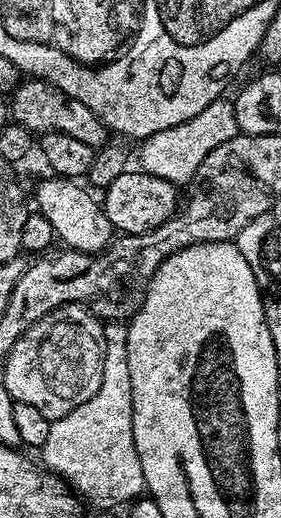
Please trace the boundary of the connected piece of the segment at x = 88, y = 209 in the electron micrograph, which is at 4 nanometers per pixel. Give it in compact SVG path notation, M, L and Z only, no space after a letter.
M48 176L45 182L36 186L36 202L39 213L50 220L57 239L67 249L80 250L84 254L98 254L108 249L114 238L114 231L110 220L106 216L103 205L96 202L80 187L79 181L62 178L59 176Z

